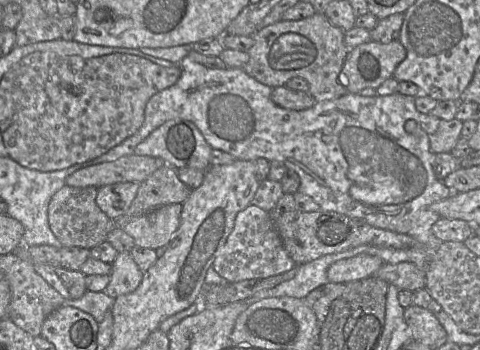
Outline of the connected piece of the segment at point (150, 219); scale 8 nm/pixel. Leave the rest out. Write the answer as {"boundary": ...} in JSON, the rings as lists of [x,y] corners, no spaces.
{"boundary":[[[170,204],[154,209],[124,223],[122,229],[129,234],[136,245],[153,250],[166,246],[180,224],[182,204]]]}

